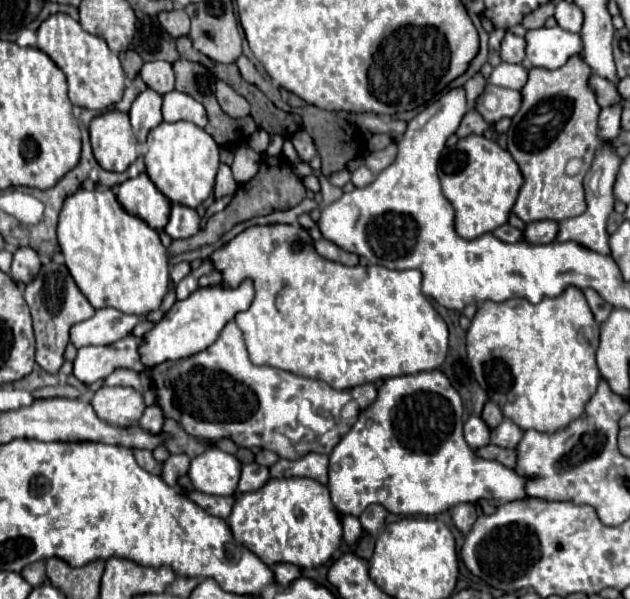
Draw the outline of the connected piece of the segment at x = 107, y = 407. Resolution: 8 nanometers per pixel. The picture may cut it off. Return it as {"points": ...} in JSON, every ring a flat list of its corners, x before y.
{"points":[[123,386,99,388,93,394,91,406,103,422,119,428,135,426,145,410,143,396,135,388,123,388]]}

